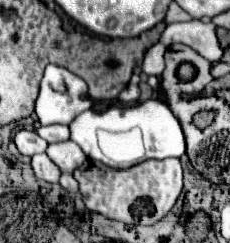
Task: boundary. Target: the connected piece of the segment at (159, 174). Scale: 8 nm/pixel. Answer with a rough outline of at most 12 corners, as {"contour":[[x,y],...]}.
{"contour":[[179,159],[61,173],[89,211],[127,225],[163,219],[183,189]]}

